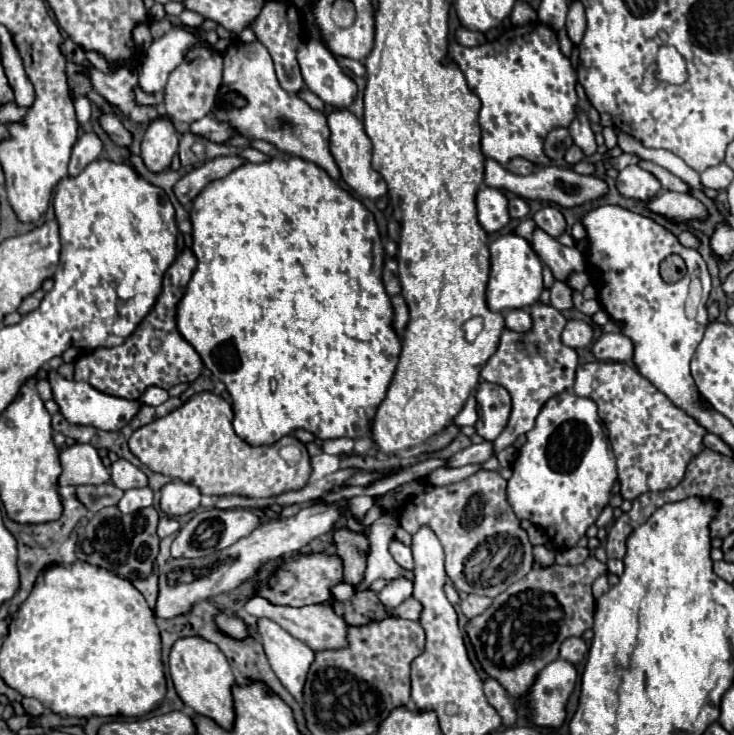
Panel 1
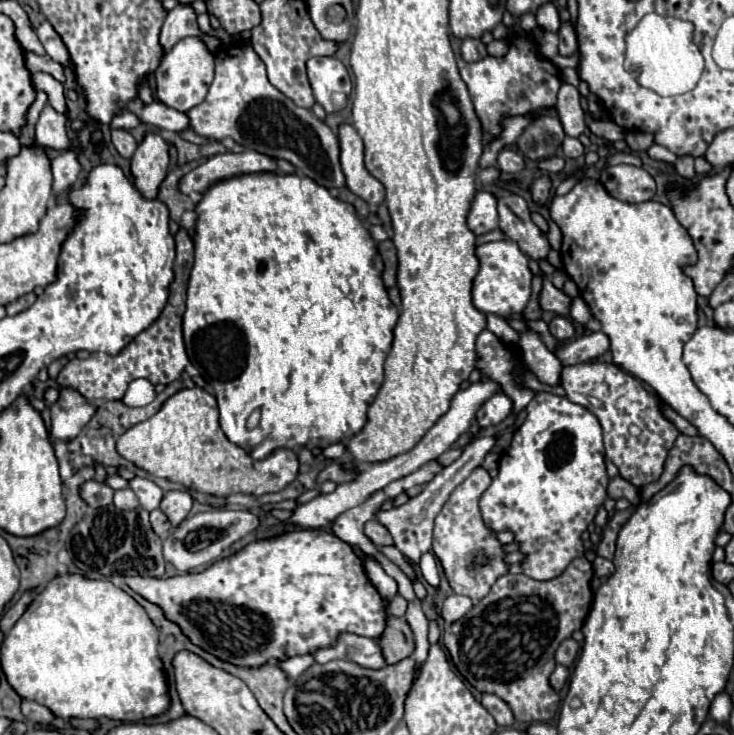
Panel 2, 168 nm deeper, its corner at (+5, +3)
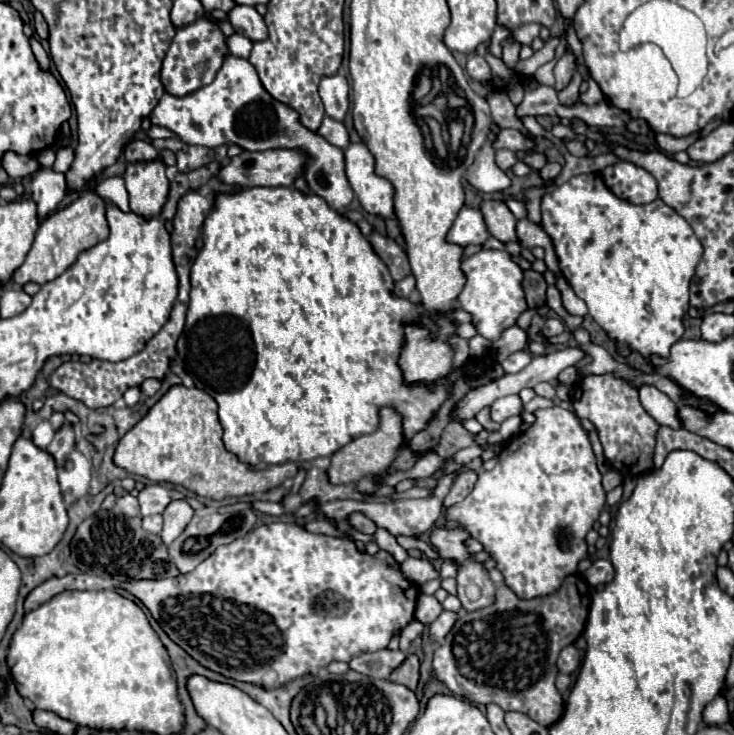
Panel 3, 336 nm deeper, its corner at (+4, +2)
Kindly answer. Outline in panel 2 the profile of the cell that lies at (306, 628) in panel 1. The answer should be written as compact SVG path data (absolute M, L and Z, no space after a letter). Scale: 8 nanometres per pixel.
M342 634L334 648L324 648L322 652L316 652L314 660L318 664L326 664L330 660L346 660L370 670L380 670L386 666L380 644L376 640L354 634Z

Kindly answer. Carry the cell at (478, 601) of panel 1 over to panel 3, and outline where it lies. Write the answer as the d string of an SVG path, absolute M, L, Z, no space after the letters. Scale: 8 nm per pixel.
M443 611L433 623L431 623L431 635L435 637L435 641L439 641L441 643L441 639L451 631L451 627L453 627L453 623L457 621L457 613L453 613L453 611Z

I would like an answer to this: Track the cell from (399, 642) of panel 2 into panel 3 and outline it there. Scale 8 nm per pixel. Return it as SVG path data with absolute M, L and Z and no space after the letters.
M409 653L405 657L403 665L399 665L399 669L395 669L389 679L395 683L401 683L401 685L407 685L409 689L415 689L417 681L419 681L419 659L417 659L417 655Z

